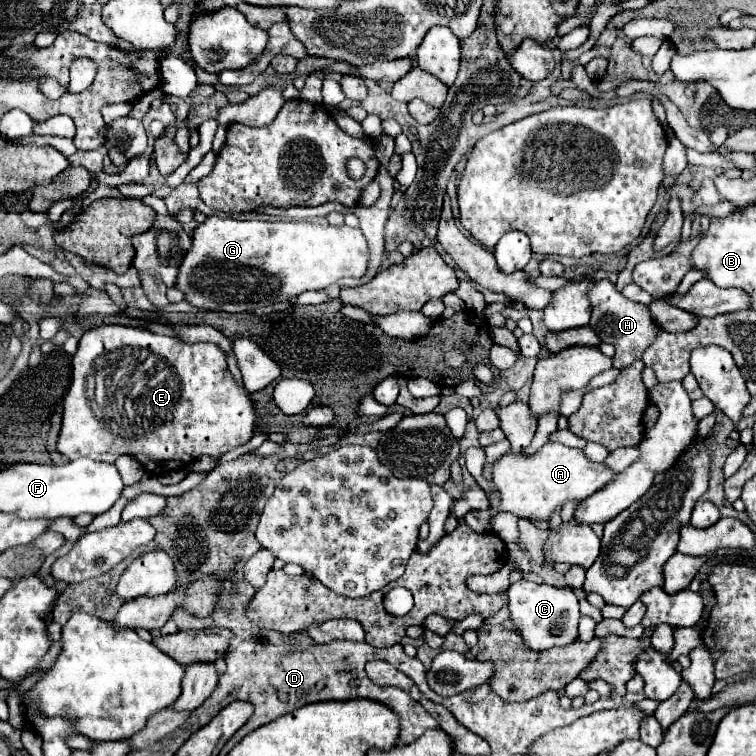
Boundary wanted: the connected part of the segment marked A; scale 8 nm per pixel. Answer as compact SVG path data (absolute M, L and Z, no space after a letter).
M548 441L538 453L534 453L532 457L524 457L522 453L514 453L514 451L508 451L496 465L494 465L494 483L496 487L500 489L502 493L502 505L500 509L486 509L486 511L478 511L476 515L474 513L468 513L464 517L464 523L468 523L468 527L476 533L482 533L488 525L490 525L490 517L496 515L498 511L510 511L514 513L516 517L520 519L526 519L526 521L548 521L554 511L560 511L568 501L584 501L586 497L594 495L596 491L604 489L612 479L616 479L618 473L608 469L604 463L596 463L592 459L588 459L584 455L582 449L572 449L572 447L566 447L562 443L554 443L554 441Z

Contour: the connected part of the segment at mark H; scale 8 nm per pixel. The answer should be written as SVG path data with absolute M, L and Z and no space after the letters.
M600 279L590 285L588 301L592 305L592 329L598 333L600 341L612 343L616 349L614 367L622 369L628 363L640 359L648 343L652 343L652 339L658 333L658 327L652 323L652 317L648 315L648 307L626 299L620 291L616 291L616 287L608 279Z

